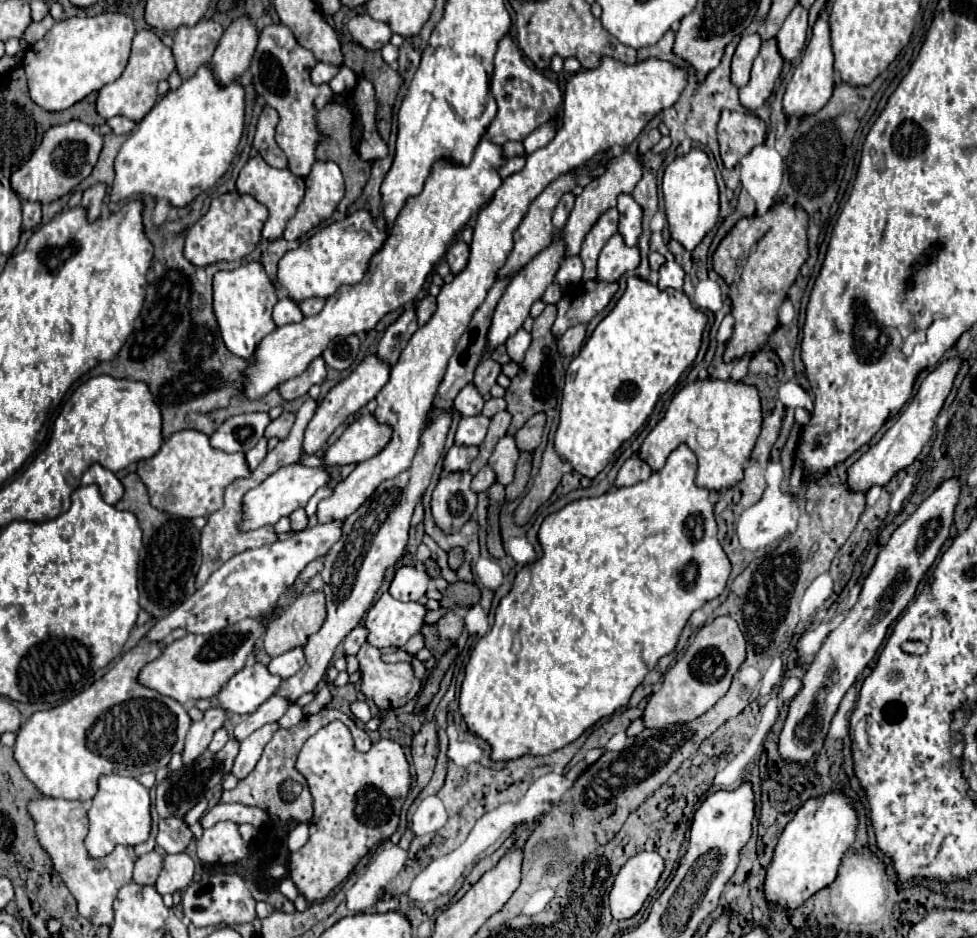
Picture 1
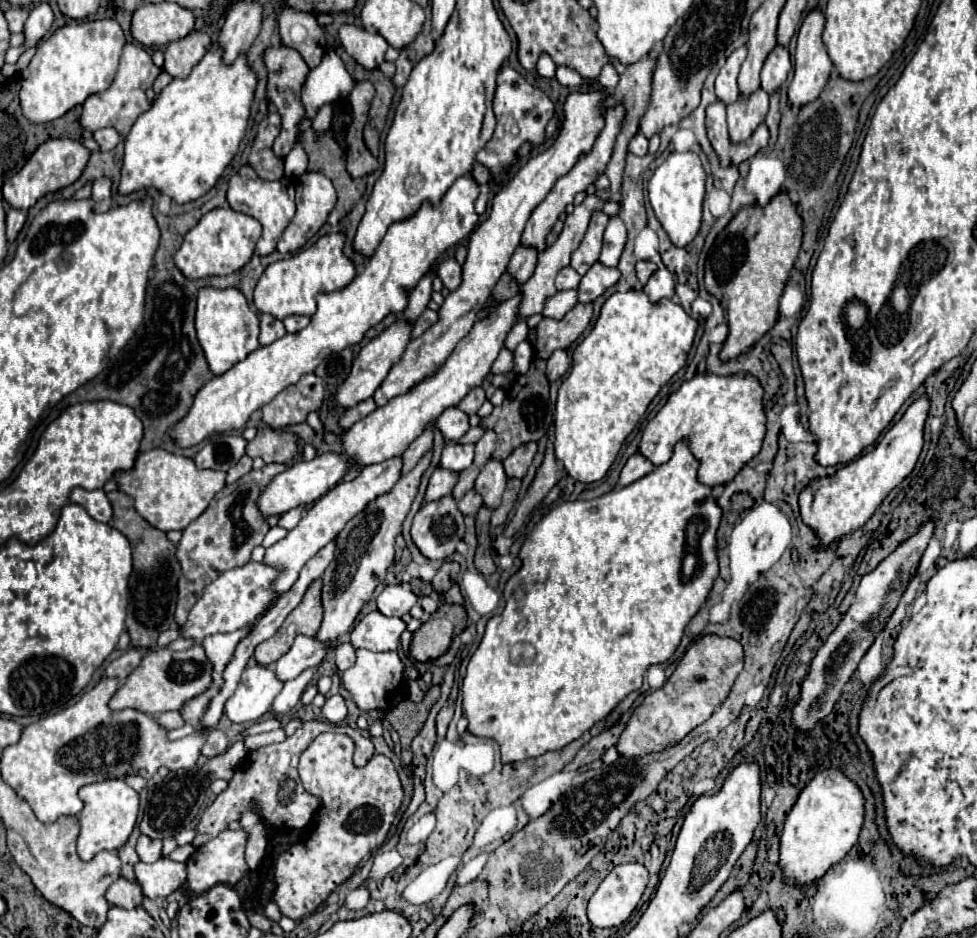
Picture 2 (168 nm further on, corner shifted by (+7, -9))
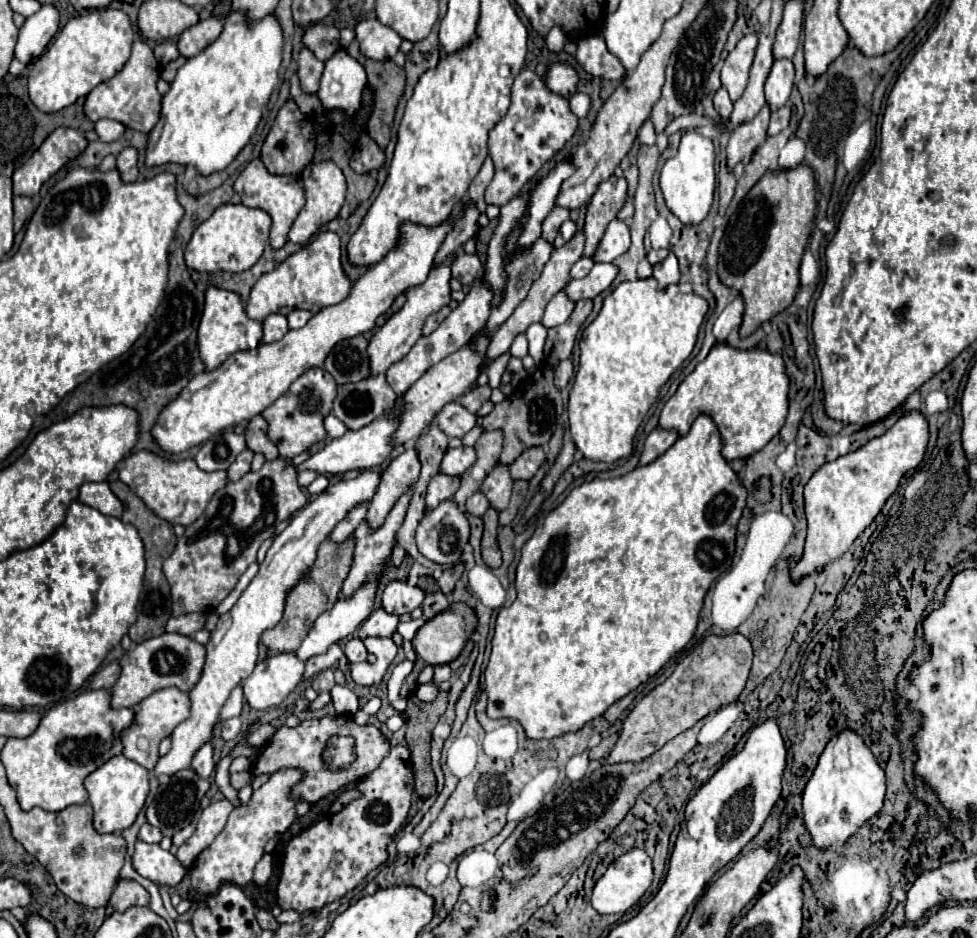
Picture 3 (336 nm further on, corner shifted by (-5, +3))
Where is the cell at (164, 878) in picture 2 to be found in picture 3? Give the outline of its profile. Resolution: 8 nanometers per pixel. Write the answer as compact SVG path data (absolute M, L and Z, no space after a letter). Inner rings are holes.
M137 842L133 854L133 866L143 876L155 884L163 886L177 886L185 874L189 872L181 860L169 850L163 850L159 844Z

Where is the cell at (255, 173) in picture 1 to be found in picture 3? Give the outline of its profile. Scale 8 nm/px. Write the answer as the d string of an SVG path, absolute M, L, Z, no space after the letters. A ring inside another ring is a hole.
M255 158L251 160L245 170L239 174L239 178L235 180L235 192L241 196L241 202L245 206L251 208L261 208L265 210L271 218L273 218L273 226L271 226L271 246L273 248L281 248L287 242L287 234L291 230L293 220L297 218L299 210L305 204L305 196L303 196L303 184L299 176L273 176L265 164Z

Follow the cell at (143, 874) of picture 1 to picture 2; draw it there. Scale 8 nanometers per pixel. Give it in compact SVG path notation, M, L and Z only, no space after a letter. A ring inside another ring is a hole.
M119 878L117 882L113 882L105 894L109 906L119 906L119 908L137 908L141 906L143 900L143 892L141 886L137 882L127 882L125 878Z

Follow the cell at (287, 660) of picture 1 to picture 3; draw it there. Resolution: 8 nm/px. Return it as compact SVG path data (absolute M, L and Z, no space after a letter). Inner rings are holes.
M371 578L363 588L359 588L359 590L351 596L351 600L339 598L331 610L323 612L323 614L315 620L315 624L311 626L311 630L309 630L309 634L305 636L303 644L299 646L299 650L295 650L295 656L305 662L305 660L309 660L309 658L315 656L315 654L327 652L327 648L329 648L331 644L337 644L339 640L343 640L343 638L347 638L349 634L353 634L355 628L371 614L375 590L377 590L377 578Z

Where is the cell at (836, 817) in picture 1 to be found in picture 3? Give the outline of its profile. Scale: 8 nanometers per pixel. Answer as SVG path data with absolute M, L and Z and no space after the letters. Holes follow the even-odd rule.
M843 730L825 746L819 764L803 792L803 824L819 850L843 846L883 806L885 774L863 738Z

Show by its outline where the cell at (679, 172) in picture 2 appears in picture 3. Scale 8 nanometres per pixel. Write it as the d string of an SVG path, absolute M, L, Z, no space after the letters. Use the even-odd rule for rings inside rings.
M683 132L679 150L669 158L659 174L659 186L665 196L667 208L685 224L695 226L709 214L715 192L715 148L711 138L699 136L695 132Z

